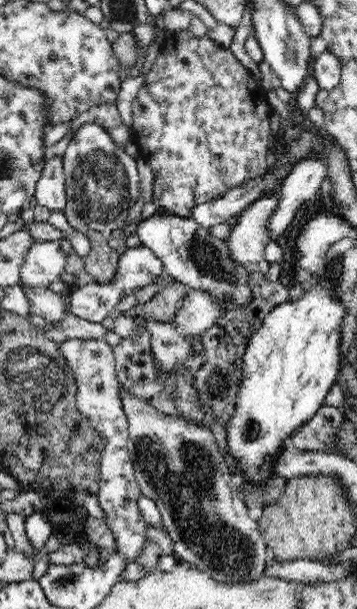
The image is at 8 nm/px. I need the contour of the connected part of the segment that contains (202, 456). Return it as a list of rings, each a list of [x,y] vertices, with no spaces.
[[[120,388],[122,407],[128,417],[127,449],[134,465],[135,479],[141,494],[154,500],[159,508],[164,526],[173,539],[174,555],[184,558],[186,565],[207,572],[219,583],[248,584],[264,577],[266,570],[266,541],[258,524],[248,516],[248,508],[242,500],[236,478],[222,457],[220,446],[208,427],[192,424],[178,416],[168,416],[142,399],[128,395]]]

